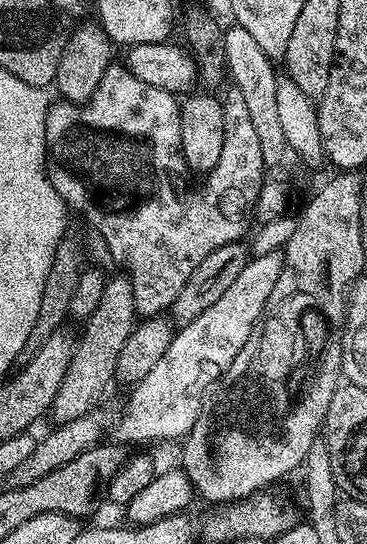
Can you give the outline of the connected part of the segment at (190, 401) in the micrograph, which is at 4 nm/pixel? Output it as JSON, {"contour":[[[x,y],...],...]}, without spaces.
{"contour":[[[280,250],[250,257],[247,268],[239,272],[231,288],[227,288],[227,292],[223,292],[223,296],[219,296],[219,300],[215,300],[215,304],[211,304],[211,308],[207,308],[203,316],[195,316],[195,320],[184,323],[174,333],[171,344],[167,352],[163,352],[159,364],[155,364],[155,368],[151,368],[151,372],[147,372],[147,376],[143,376],[143,380],[132,387],[133,395],[129,398],[129,414],[125,415],[117,426],[117,434],[122,438],[118,439],[122,443],[161,442],[164,438],[178,438],[178,440],[185,438],[199,416],[204,389],[215,381],[219,372],[228,368],[231,360],[239,356],[239,350],[243,348],[243,344],[251,338],[251,328],[259,320],[263,312],[263,304],[267,304],[271,291],[275,289],[275,280],[279,280],[279,272],[283,272],[284,263],[285,255]]]}

